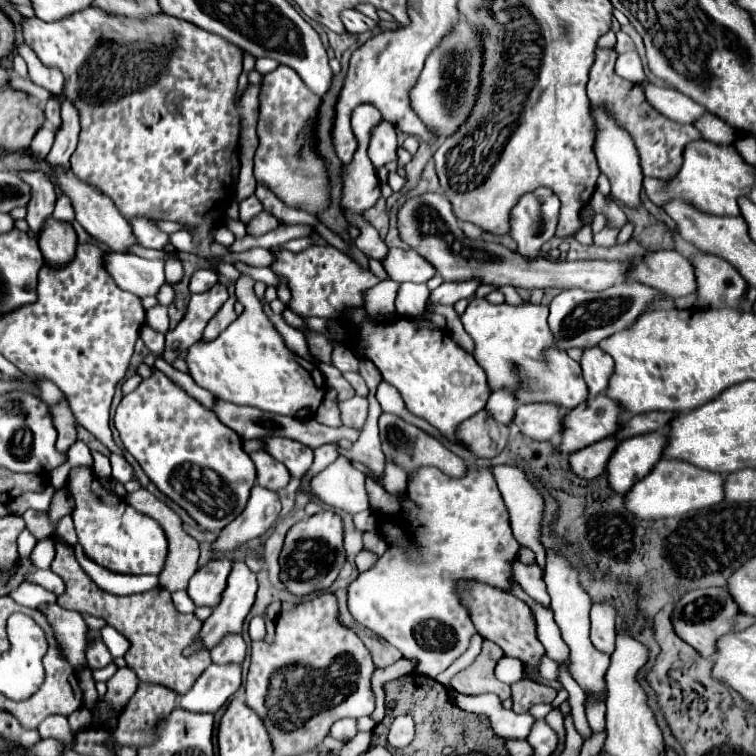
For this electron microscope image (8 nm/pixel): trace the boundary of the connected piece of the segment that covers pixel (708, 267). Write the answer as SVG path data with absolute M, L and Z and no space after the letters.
M697 253L691 263L697 271L699 307L743 307L747 283L733 265L711 253Z

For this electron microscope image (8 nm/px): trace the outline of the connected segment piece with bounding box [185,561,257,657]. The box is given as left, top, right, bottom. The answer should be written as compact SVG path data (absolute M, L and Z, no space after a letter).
M235 561L233 563L233 571L229 575L229 581L227 581L227 589L223 593L223 599L221 603L213 609L213 613L209 615L209 619L205 619L203 627L197 636L197 641L193 645L189 645L189 649L185 649L185 657L191 657L199 651L211 651L215 645L217 645L222 639L225 639L227 635L233 635L233 633L241 633L243 631L243 621L255 601L255 593L257 593L257 575L243 563L243 561Z

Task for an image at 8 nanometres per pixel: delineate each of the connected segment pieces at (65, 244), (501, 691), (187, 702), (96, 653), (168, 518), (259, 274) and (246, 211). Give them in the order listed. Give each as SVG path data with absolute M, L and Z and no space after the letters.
M51 219L39 235L39 247L45 257L45 265L63 267L75 257L77 233L71 225Z
M483 641L483 651L481 655L475 659L473 665L469 665L467 669L459 671L453 679L451 679L451 687L459 693L465 695L479 695L479 693L495 693L501 701L511 697L509 685L497 681L493 669L497 665L497 661L505 657L503 649L497 649L497 645L493 645L491 641Z
M209 665L191 691L181 695L179 709L191 713L215 713L241 685L239 665Z
M103 643L93 645L93 649L87 651L87 663L91 669L101 669L105 665L109 665L113 661L113 657Z
M139 489L139 491L127 493L127 495L125 495L125 501L127 501L133 509L137 509L139 513L143 513L143 515L147 515L147 517L153 517L153 519L161 525L161 529L165 531L165 537L167 537L167 543L169 543L169 555L167 555L167 561L165 561L163 570L158 576L160 587L167 589L167 591L171 593L185 589L185 587L188 586L189 579L191 579L191 577L195 575L195 571L197 571L199 543L183 531L179 515L177 515L173 509L169 509L163 501L159 501L157 497L153 497L147 489Z
M235 261L233 265L235 265L235 269L238 269L241 273L247 273L250 277L253 277L255 281L262 281L274 287L277 287L279 284L279 278L269 267L252 267L241 261Z
M253 194L239 203L239 219L246 224L262 210L263 205Z

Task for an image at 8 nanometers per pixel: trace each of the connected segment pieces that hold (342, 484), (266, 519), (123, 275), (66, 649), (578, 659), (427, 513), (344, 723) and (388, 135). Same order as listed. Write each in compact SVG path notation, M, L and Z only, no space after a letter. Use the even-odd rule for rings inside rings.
M338 457L317 477L313 477L311 487L319 499L339 511L357 513L369 509L369 495L365 489L365 475L349 465L346 457Z
M255 485L245 511L217 535L211 545L213 551L233 553L241 549L249 539L261 537L273 525L279 511L281 503L277 493Z
M105 251L105 269L109 269L113 281L137 297L157 293L157 289L165 283L163 265L165 261L161 259L147 261L129 253Z
M43 605L43 615L55 629L55 637L59 641L59 647L63 655L69 659L73 667L85 665L85 635L87 625L77 611L63 609L59 605Z
M547 551L547 565L545 565L545 583L547 591L553 599L551 609L555 611L555 621L561 629L565 643L571 649L571 675L573 679L593 693L605 691L605 669L609 667L609 655L601 653L589 641L589 609L591 609L591 595L579 583L579 571L573 567L561 553Z
M421 467L417 469L417 473L413 473L413 477L409 477L407 497L415 503L415 509L399 511L395 515L377 515L385 523L397 523L401 519L411 525L411 529L403 529L403 541L389 545L387 553L383 553L369 571L361 573L349 585L349 611L363 627L375 631L381 639L395 645L403 653L403 657L415 659L417 673L435 679L467 651L471 637L477 633L469 617L469 609L461 601L461 593L457 589L459 583L477 581L499 589L511 587L511 565L521 545L511 533L509 513L489 467L467 469L465 477L459 479L449 479L435 467ZM405 549L417 551L417 563L407 559Z
M339 719L331 727L331 735L341 741L349 741L351 737L357 735L357 719Z
M387 121L377 123L371 129L371 139L369 139L369 159L375 165L375 169L383 167L389 161L397 161L397 137L395 137L395 127L389 125Z

